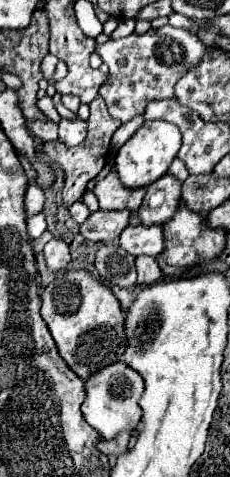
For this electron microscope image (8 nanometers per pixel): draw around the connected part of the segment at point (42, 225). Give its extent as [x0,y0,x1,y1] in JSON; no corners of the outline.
[27,213,47,239]

